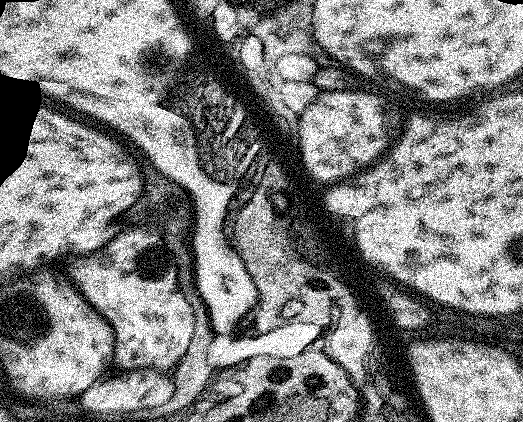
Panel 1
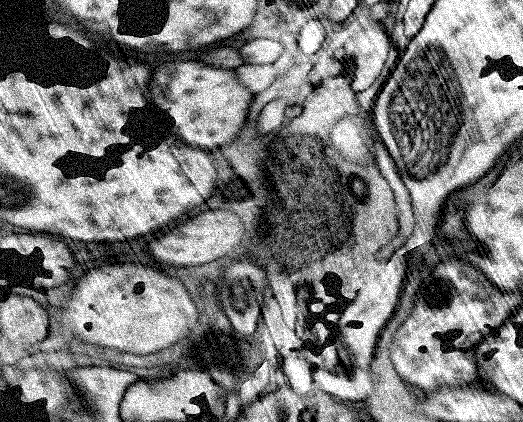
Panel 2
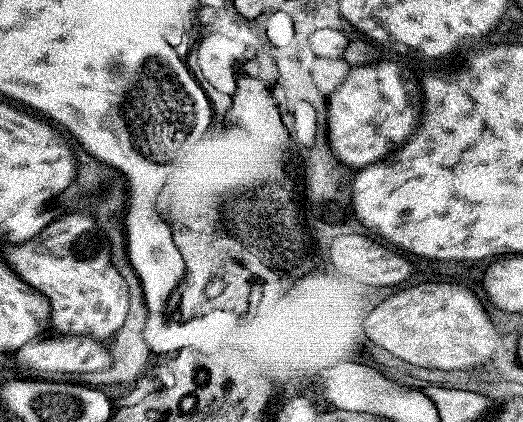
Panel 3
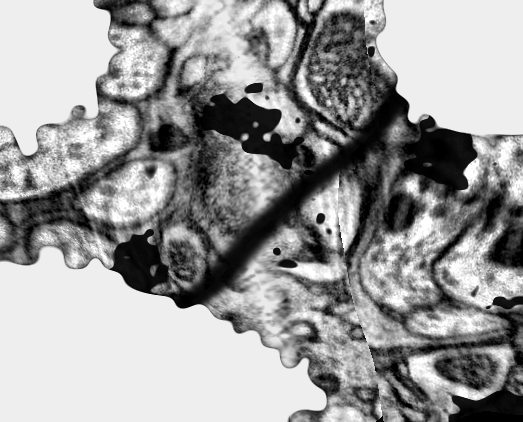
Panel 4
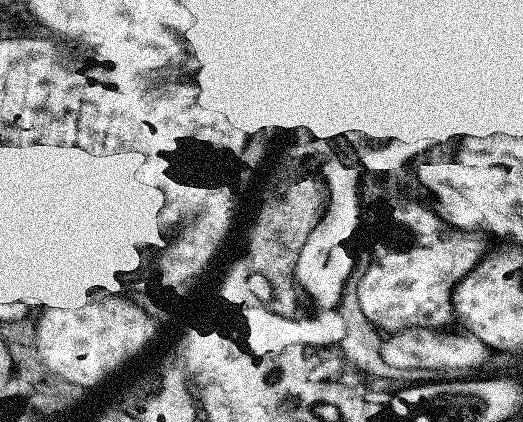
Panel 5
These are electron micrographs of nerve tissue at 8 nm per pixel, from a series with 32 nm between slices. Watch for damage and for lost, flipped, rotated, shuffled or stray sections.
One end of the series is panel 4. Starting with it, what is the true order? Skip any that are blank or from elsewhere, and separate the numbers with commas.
4, 2, 3, 1, 5

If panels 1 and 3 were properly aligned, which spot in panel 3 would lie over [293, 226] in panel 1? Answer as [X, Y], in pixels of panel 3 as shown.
[226, 203]

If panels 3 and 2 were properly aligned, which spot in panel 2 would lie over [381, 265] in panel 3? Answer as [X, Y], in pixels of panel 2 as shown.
[189, 242]

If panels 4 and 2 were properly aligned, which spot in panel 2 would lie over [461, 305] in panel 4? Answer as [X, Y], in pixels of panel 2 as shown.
[493, 391]

